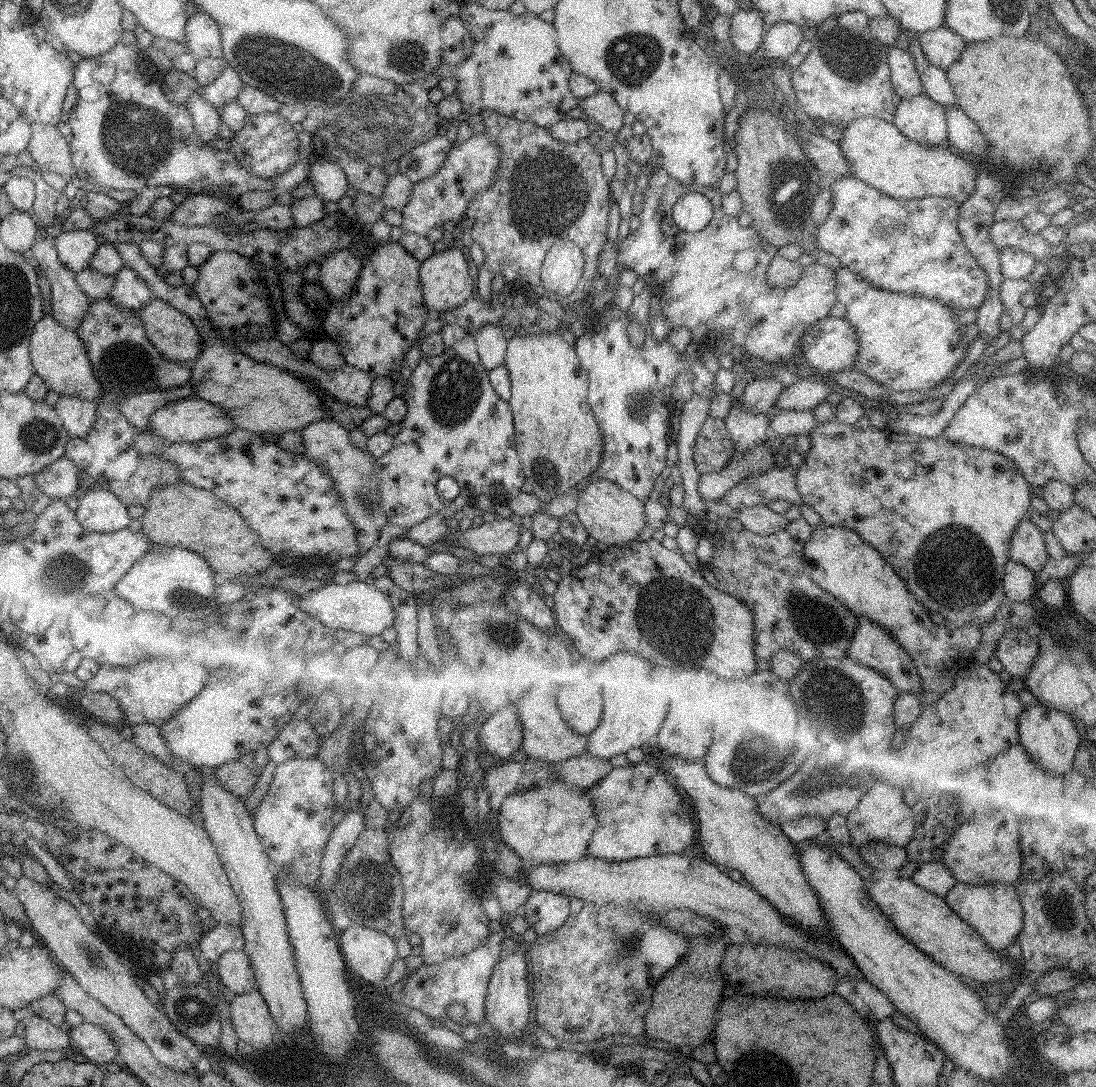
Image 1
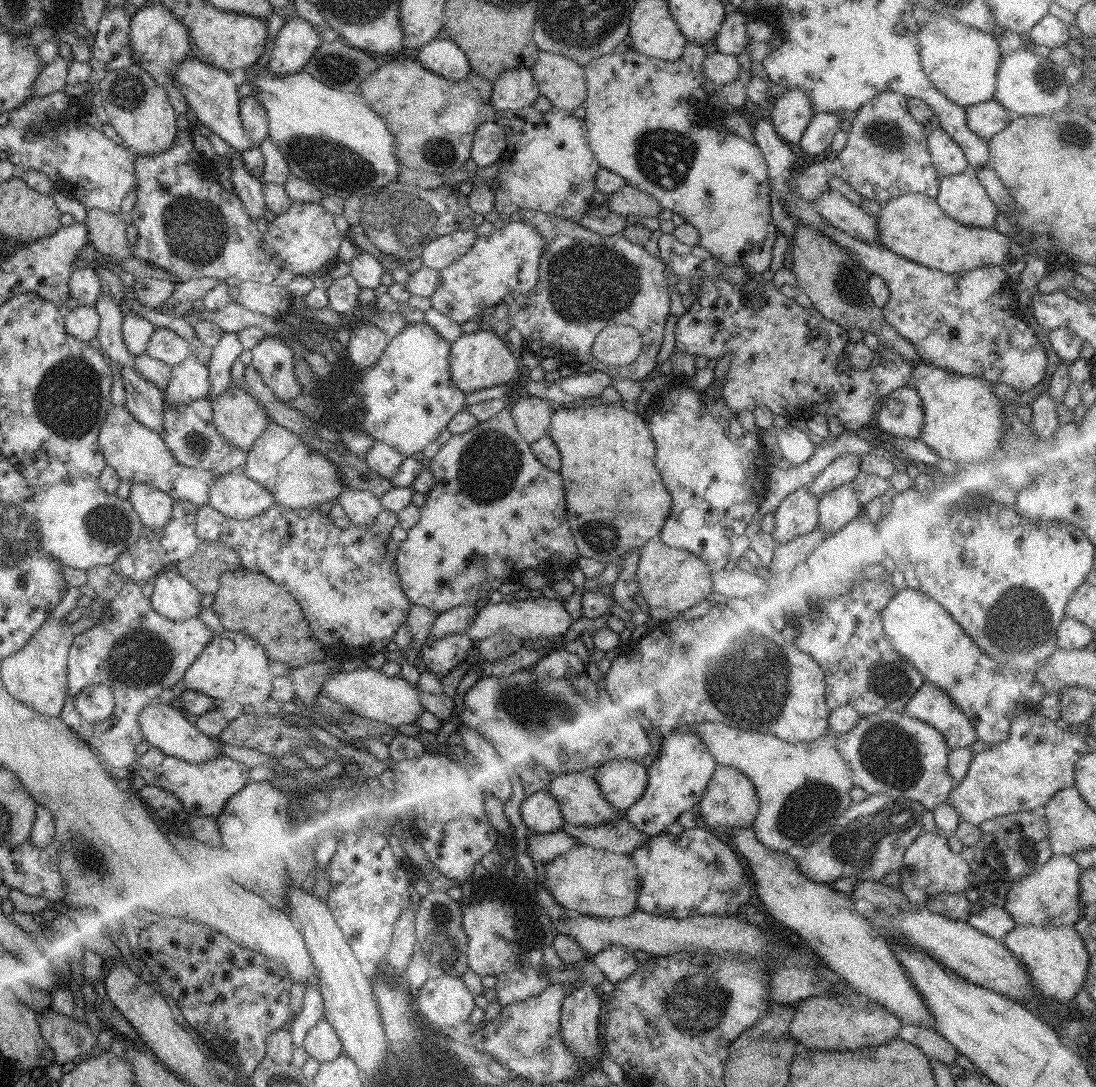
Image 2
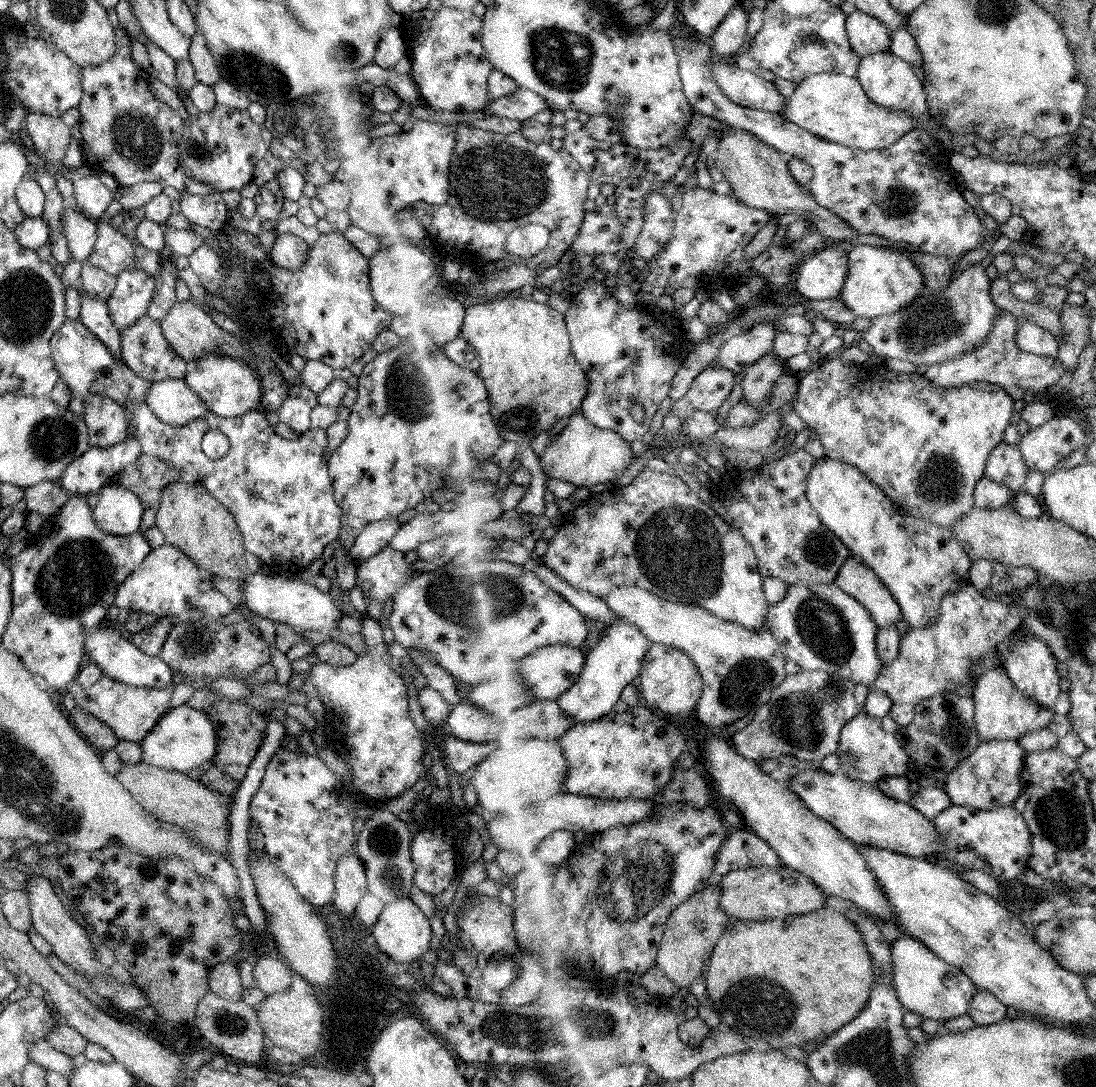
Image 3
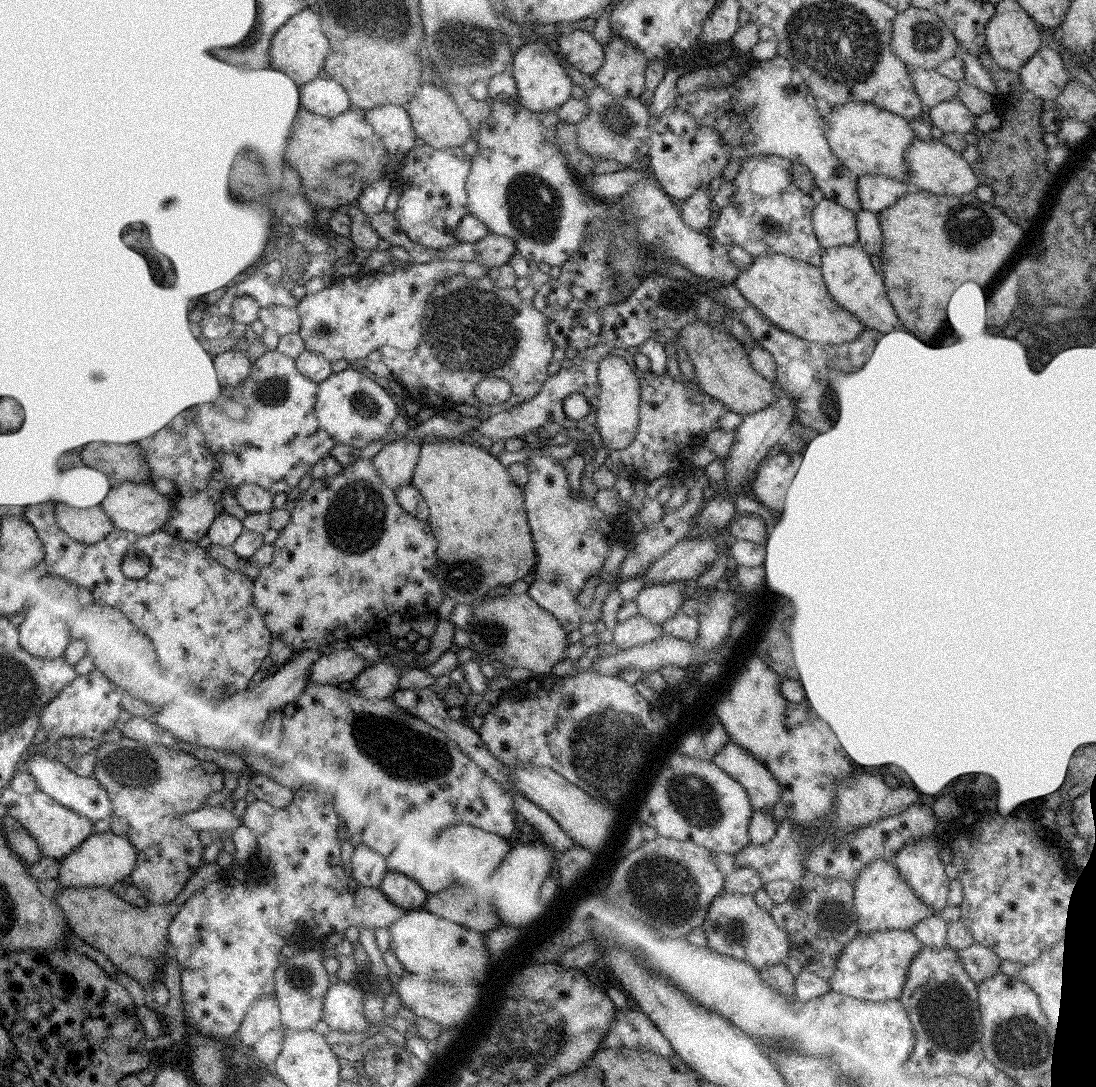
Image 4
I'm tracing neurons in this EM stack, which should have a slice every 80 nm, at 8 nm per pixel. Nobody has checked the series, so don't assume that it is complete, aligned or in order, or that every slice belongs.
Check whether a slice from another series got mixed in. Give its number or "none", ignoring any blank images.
none

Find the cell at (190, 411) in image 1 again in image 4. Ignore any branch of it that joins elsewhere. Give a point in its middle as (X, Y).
(86, 522)

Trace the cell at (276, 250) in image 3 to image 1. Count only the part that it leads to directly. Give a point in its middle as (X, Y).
(341, 272)

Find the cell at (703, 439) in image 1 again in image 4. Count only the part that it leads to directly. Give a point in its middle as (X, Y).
(658, 602)

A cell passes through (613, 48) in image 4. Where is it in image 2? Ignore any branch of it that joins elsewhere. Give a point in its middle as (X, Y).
(731, 40)

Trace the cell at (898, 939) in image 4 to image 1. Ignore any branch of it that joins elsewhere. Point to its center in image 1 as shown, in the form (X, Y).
(987, 851)

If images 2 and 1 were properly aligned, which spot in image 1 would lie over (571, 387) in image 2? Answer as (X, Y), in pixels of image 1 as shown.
(522, 314)

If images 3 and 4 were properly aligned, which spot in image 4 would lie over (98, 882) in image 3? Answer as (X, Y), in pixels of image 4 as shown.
(19, 990)

